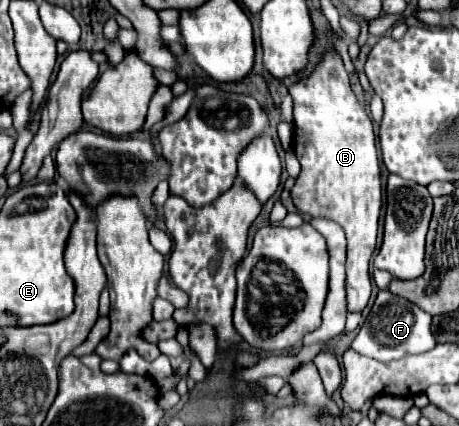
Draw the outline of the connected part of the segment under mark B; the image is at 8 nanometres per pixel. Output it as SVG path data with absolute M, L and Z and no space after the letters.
M327 51L321 55L315 71L289 87L293 97L293 115L295 115L295 155L303 167L299 179L291 189L295 207L309 217L325 217L339 223L347 235L347 309L363 311L371 297L371 277L369 261L377 243L379 213L383 205L381 189L381 167L375 145L375 129L367 111L357 101L349 85L349 75L343 67L343 59L337 51Z

